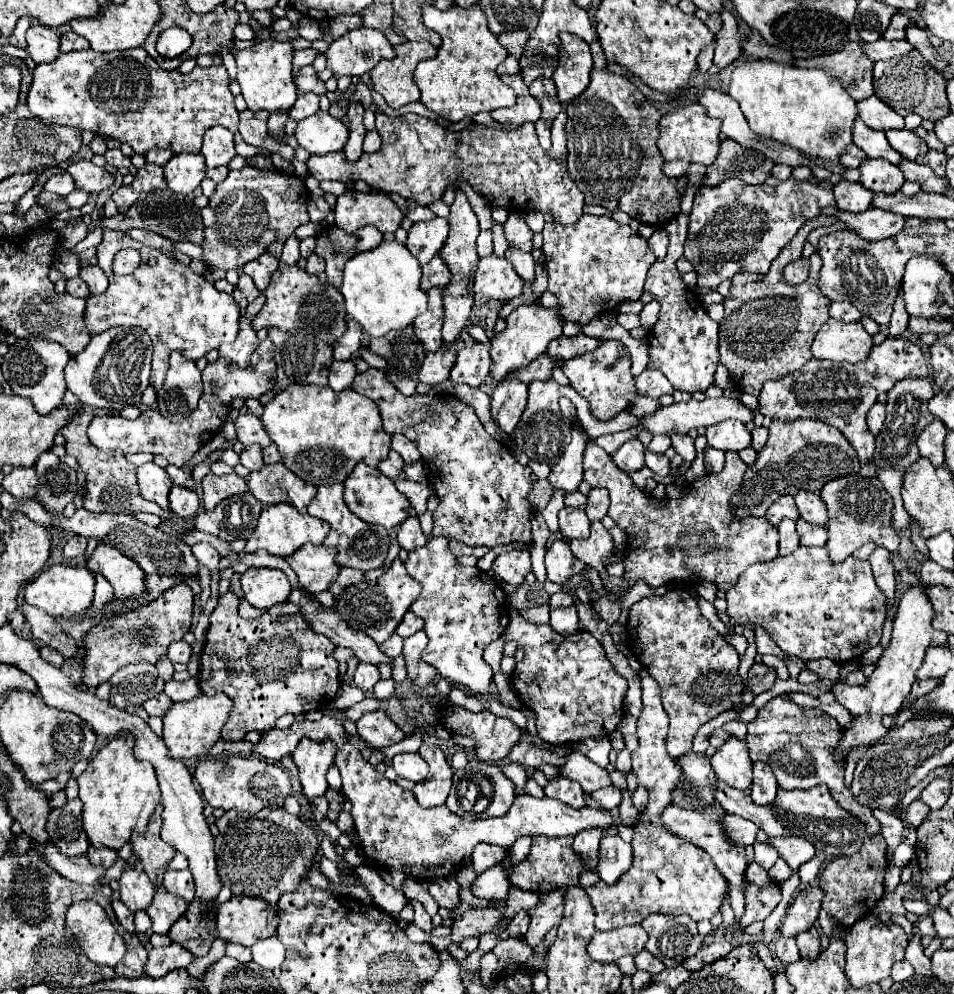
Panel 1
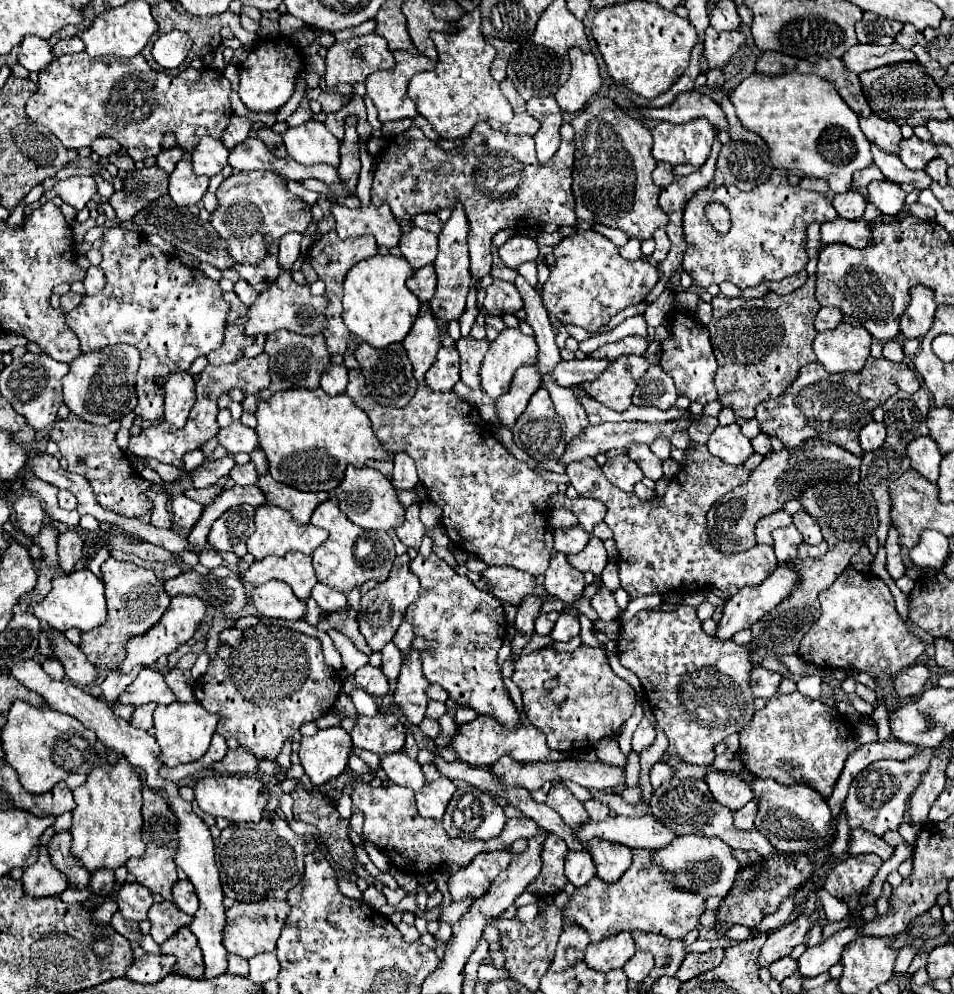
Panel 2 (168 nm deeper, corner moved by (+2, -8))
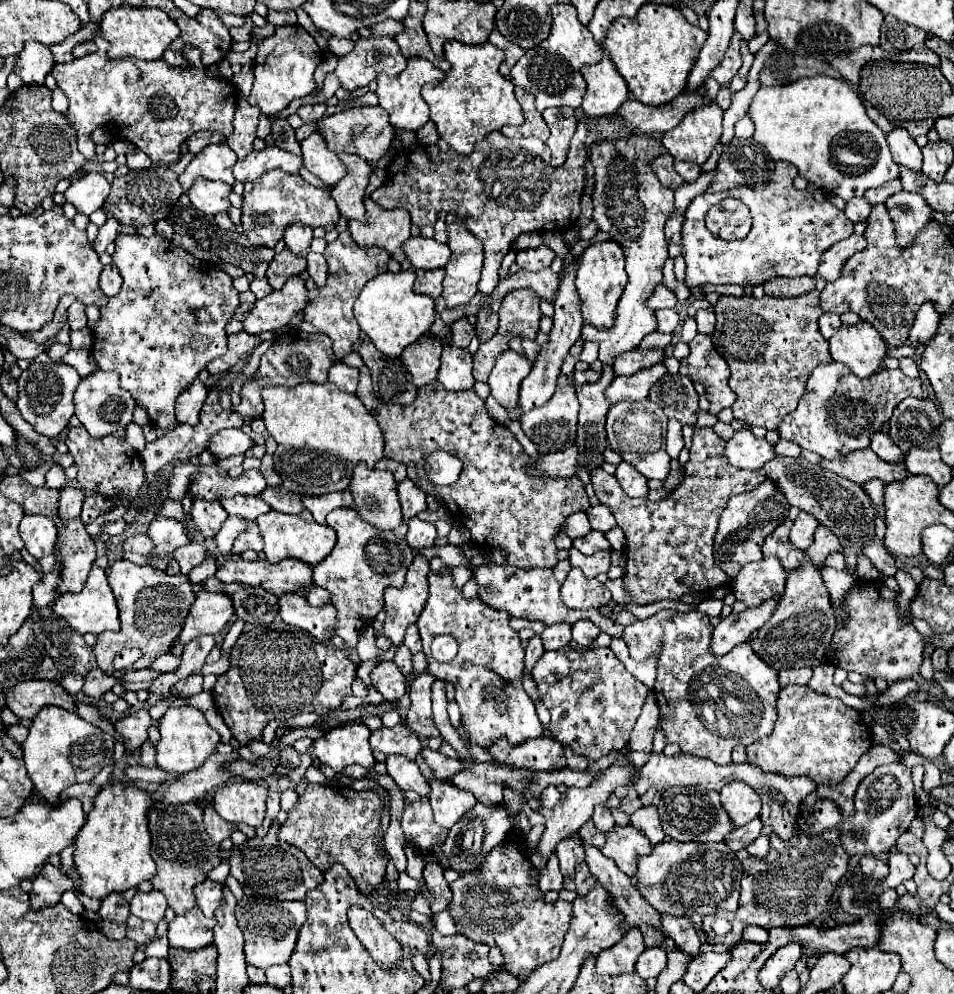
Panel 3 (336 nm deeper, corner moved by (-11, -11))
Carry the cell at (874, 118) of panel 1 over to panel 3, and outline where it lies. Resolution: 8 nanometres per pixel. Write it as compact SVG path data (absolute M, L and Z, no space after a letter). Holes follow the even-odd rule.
M900 127L894 129L888 135L888 145L890 145L894 161L900 167L906 167L906 169L912 169L912 171L920 171L920 167L922 167L922 151L916 145L916 141L908 135L906 129L900 129Z

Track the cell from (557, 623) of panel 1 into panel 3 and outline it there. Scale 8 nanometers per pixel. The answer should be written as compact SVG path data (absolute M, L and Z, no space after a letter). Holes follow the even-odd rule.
M576 621L572 625L572 641L576 641L580 647L590 647L596 637L598 637L600 629L592 623L592 621Z

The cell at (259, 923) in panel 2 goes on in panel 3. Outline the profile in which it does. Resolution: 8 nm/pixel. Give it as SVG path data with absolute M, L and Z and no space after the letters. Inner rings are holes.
M246 895L236 905L236 919L238 919L238 927L244 933L246 961L254 967L266 969L270 965L282 965L290 961L290 955L298 939L298 931L306 921L306 903Z

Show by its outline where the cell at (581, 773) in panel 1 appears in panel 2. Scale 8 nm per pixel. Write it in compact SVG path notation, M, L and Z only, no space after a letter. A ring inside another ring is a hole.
M589 790L589 792L593 794L595 800L601 800L603 804L607 804L607 806L611 808L611 812L615 812L615 814L623 814L623 816L643 816L643 814L649 812L649 806L643 804L643 802L639 802L637 806L629 806L621 796L611 794L611 792L607 792L607 790L603 790L603 792Z

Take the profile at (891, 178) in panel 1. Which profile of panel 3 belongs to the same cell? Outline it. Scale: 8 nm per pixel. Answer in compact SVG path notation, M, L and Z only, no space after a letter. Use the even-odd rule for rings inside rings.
M900 191L888 197L886 207L894 223L898 247L912 247L912 243L916 243L916 235L922 231L926 223L932 221L934 213L922 195L908 191Z

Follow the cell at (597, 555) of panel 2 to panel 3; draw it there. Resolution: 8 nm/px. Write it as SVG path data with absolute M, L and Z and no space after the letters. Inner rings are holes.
M572 547L572 549L570 549L570 555L568 555L568 561L570 561L572 567L582 569L582 573L584 573L588 579L592 579L592 577L596 577L596 575L608 571L608 567L610 567L610 551L598 551L598 553L594 553L594 555L586 557L586 555L582 555L580 551L576 551L576 549Z

